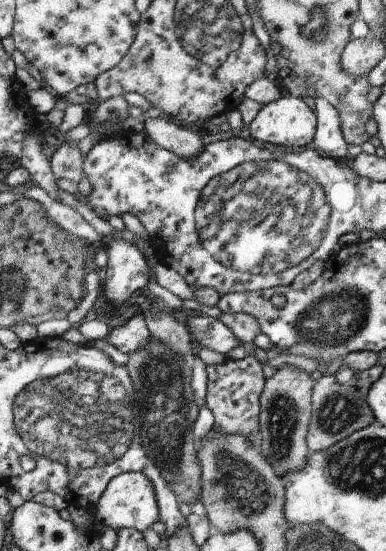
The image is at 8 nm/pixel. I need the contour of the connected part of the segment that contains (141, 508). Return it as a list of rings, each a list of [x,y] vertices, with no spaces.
[[[124,471],[113,476],[100,494],[94,509],[94,523],[99,526],[110,526],[116,531],[126,527],[142,532],[148,529],[150,524],[158,521],[154,488],[142,473],[136,471]]]

